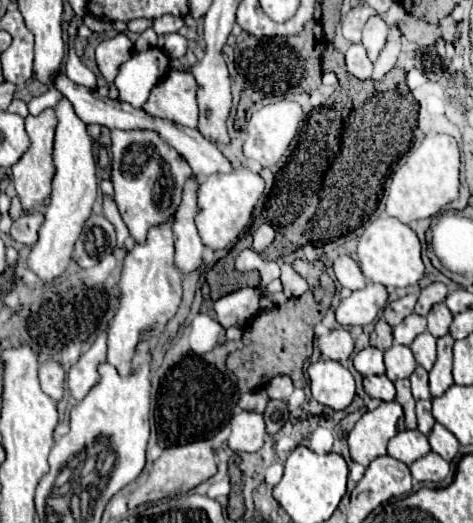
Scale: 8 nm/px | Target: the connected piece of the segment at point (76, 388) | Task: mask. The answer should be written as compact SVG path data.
M99 334L97 340L93 342L91 350L85 352L71 368L67 374L67 386L69 392L75 400L83 400L83 396L87 396L87 392L99 382L99 364L105 362L105 354L107 354L107 334Z

